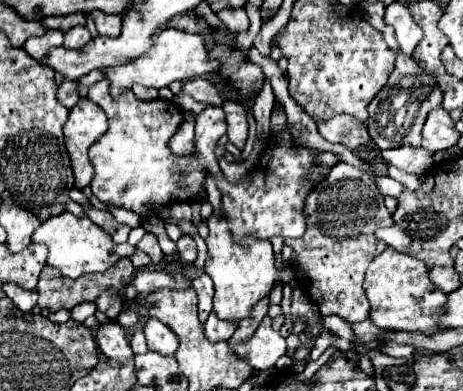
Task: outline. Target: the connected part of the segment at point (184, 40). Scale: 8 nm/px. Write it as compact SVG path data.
M162 30L154 34L154 42L150 46L148 52L144 52L142 56L138 56L136 60L128 62L128 64L120 64L120 66L112 66L112 68L104 68L104 78L110 80L110 96L120 96L124 90L130 90L132 84L142 84L146 88L164 88L170 86L174 80L190 80L196 76L204 76L204 74L212 74L218 70L220 64L216 64L216 60L212 60L208 56L208 50L204 48L204 40L202 36L196 34L188 34L182 30Z

